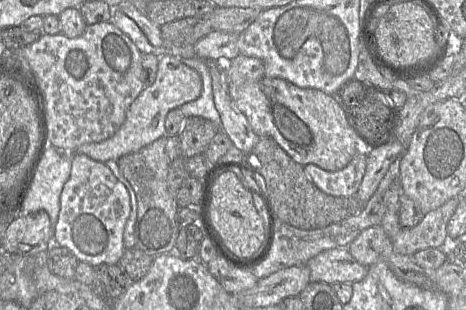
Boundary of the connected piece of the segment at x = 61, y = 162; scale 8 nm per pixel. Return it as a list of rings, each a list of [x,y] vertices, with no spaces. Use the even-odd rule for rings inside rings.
[[[48,141],[20,212],[20,216],[24,216],[40,210],[46,211],[51,221],[52,244],[60,212],[60,196],[70,172],[71,153],[62,152]]]

